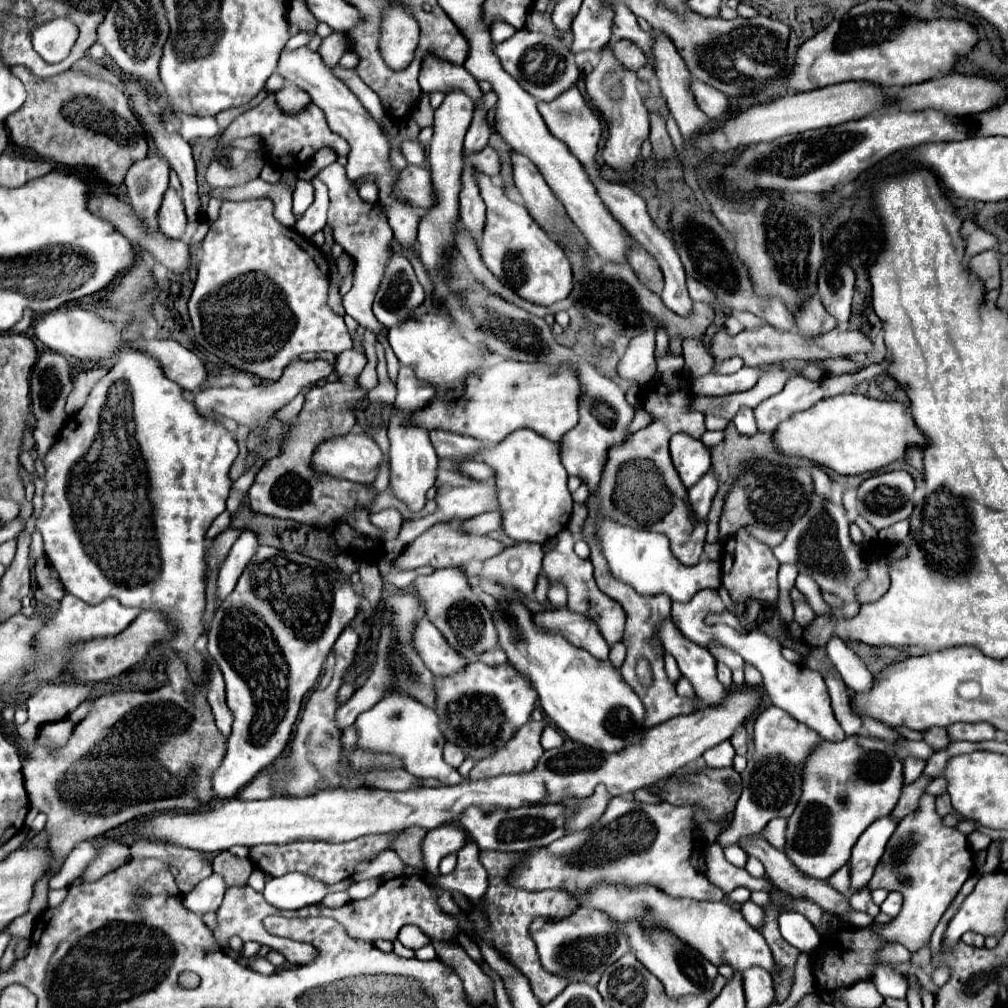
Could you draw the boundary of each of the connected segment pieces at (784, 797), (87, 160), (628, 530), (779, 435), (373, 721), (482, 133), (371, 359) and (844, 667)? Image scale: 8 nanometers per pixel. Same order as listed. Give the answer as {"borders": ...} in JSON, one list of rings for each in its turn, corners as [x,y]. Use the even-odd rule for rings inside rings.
{"borders":[[[[767,706],[757,716],[755,754],[747,762],[745,772],[741,774],[743,794],[735,808],[733,824],[725,832],[721,832],[721,836],[717,838],[717,844],[721,848],[735,844],[739,836],[761,832],[765,824],[775,816],[781,816],[781,818],[791,816],[791,812],[795,810],[795,802],[799,800],[799,792],[801,792],[801,764],[819,740],[821,736],[817,736],[815,730],[797,722],[793,716],[789,716],[777,706]]],[[[23,66],[11,70],[27,90],[25,104],[7,118],[7,130],[17,146],[31,148],[45,160],[89,164],[107,184],[121,184],[129,166],[147,156],[145,130],[131,112],[127,96],[111,82],[79,70],[67,70],[47,80],[31,76]]],[[[613,518],[595,520],[595,538],[599,540],[599,548],[603,552],[603,558],[607,560],[609,572],[635,588],[641,596],[655,596],[655,594],[667,594],[673,602],[687,602],[691,600],[699,590],[703,588],[717,588],[721,586],[721,570],[719,562],[701,560],[695,566],[681,564],[669,550],[669,540],[663,534],[647,532],[647,530],[635,530],[631,526],[619,524]],[[669,584],[669,586],[665,586]],[[671,592],[671,594],[669,594]]],[[[839,394],[825,398],[811,406],[809,410],[797,412],[789,420],[781,422],[779,428],[775,430],[775,446],[779,452],[785,456],[803,456],[815,464],[827,466],[835,470],[837,474],[865,474],[865,472],[875,472],[891,462],[905,460],[907,448],[917,446],[923,450],[927,446],[927,438],[923,432],[915,426],[913,418],[907,414],[907,406],[895,400],[875,400],[865,394]]],[[[389,692],[383,696],[371,710],[363,712],[355,720],[357,728],[357,748],[375,752],[375,754],[391,754],[401,760],[403,768],[417,778],[435,778],[441,784],[461,784],[463,778],[459,772],[443,760],[443,734],[439,732],[439,718],[433,708],[421,704],[409,694]]],[[[475,108],[473,124],[469,126],[469,132],[465,136],[465,156],[477,150],[483,150],[489,142],[489,136],[491,136],[491,126],[487,122],[487,110]]],[[[365,349],[365,354],[367,357],[367,364],[361,372],[358,382],[361,387],[365,388],[367,392],[373,389],[378,384],[378,377],[376,372],[377,357],[375,349]]],[[[833,636],[827,642],[827,656],[851,690],[869,692],[873,688],[871,672],[867,672],[867,666],[855,656],[855,652],[847,648],[847,644],[841,638]]]]}

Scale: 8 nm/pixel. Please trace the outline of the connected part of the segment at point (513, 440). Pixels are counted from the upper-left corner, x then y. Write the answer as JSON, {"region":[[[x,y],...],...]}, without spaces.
{"region":[[[515,430],[503,442],[485,446],[471,458],[495,470],[493,478],[499,496],[503,530],[509,538],[543,544],[567,528],[573,512],[573,500],[567,490],[567,470],[561,462],[559,442],[551,442],[531,430]]]}

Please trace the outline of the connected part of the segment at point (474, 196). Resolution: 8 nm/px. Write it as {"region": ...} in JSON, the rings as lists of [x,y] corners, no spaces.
{"region":[[[473,168],[463,170],[463,190],[461,190],[459,202],[461,202],[463,226],[471,232],[475,240],[479,240],[483,236],[483,226],[485,226],[485,204],[483,204],[483,198],[479,196]]]}

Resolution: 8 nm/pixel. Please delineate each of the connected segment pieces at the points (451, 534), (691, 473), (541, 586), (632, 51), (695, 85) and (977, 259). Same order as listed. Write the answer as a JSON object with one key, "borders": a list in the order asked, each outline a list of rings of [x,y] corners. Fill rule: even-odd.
{"borders":[[[[435,524],[427,532],[423,532],[403,554],[395,560],[397,570],[413,570],[419,566],[433,566],[433,568],[447,568],[447,566],[463,566],[471,560],[487,560],[499,554],[505,546],[489,536],[471,536],[455,528],[453,524]]],[[[675,434],[671,438],[671,460],[685,488],[695,486],[711,468],[711,456],[705,444],[687,434]]],[[[539,574],[537,586],[535,586],[535,598],[539,602],[547,602],[547,588],[549,588],[549,578],[545,574]]],[[[619,40],[619,42],[615,42],[615,44],[611,44],[611,50],[613,50],[613,54],[617,56],[617,60],[625,66],[625,68],[629,68],[629,70],[639,70],[639,68],[643,68],[645,64],[647,64],[647,56],[643,54],[643,50],[637,46],[637,44],[633,44],[631,40]]],[[[691,80],[691,86],[689,88],[691,88],[691,94],[695,96],[697,106],[709,118],[721,118],[727,112],[729,102],[727,102],[727,98],[719,90],[715,90],[715,88],[699,82],[699,80]]],[[[987,250],[979,256],[973,256],[969,260],[969,272],[979,276],[979,280],[983,280],[983,286],[989,290],[999,288],[1001,284],[1001,276],[999,276],[999,258],[997,258],[997,250]]]]}

